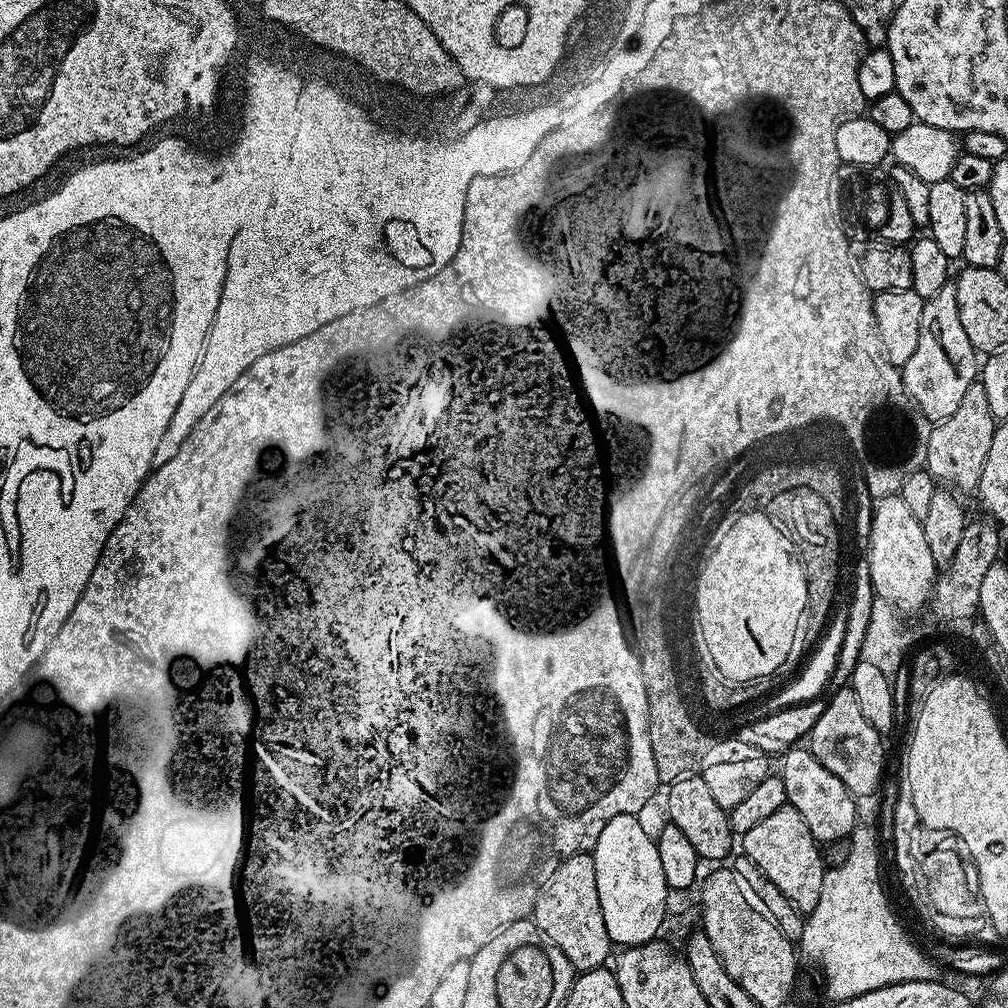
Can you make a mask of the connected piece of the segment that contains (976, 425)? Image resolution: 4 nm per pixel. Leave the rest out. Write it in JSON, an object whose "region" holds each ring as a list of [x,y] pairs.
{"region":[[[978,382],[972,384],[970,390],[966,390],[958,410],[933,427],[928,443],[926,471],[941,485],[957,493],[975,493],[982,478],[982,466],[986,466],[986,454],[990,454],[990,442],[994,442],[997,423],[994,414],[990,414],[986,390]]]}

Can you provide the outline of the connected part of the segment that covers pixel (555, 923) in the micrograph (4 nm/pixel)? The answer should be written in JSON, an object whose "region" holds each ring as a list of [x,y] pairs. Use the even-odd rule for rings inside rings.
{"region":[[[591,851],[563,857],[557,864],[560,865],[553,870],[552,877],[550,872],[537,895],[531,919],[566,954],[577,973],[603,968],[613,955],[614,945],[608,937],[606,918],[602,918],[602,902],[598,902],[598,878],[594,874]]]}

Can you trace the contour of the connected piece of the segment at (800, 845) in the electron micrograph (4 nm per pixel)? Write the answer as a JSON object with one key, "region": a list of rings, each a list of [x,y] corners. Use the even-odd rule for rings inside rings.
{"region":[[[792,804],[782,805],[774,810],[774,814],[769,814],[764,821],[758,822],[758,826],[743,832],[742,840],[743,855],[749,856],[756,863],[758,870],[762,870],[762,874],[766,874],[766,878],[770,878],[770,882],[774,882],[774,886],[778,886],[778,890],[782,890],[782,894],[790,898],[792,905],[801,914],[810,913],[814,906],[818,906],[826,863],[820,857],[821,845],[812,837],[810,826],[806,826],[802,814],[798,814]]]}

